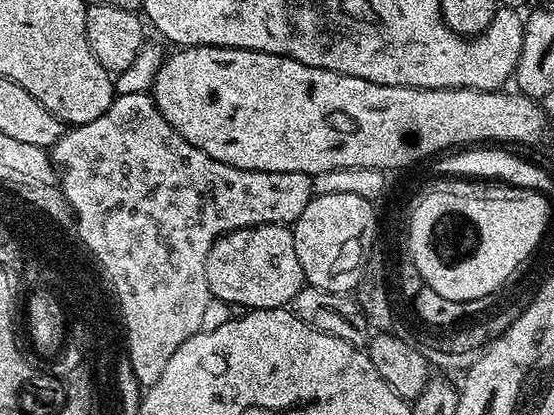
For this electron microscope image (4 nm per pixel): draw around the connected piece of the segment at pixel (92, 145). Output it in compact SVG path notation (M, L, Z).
M141 91L140 93L128 93L127 95L118 95L108 105L108 109L104 113L100 113L100 117L96 117L96 121L88 121L87 123L79 123L71 126L69 129L63 130L60 141L56 141L56 145L52 149L52 158L57 164L60 171L60 190L63 193L63 197L67 199L68 205L74 211L74 221L76 224L76 235L82 238L82 243L91 251L92 254L98 258L98 263L103 267L101 270L107 279L110 280L112 286L114 286L114 294L118 300L118 309L120 312L120 323L124 328L124 340L126 339L126 351L125 354L128 356L128 360L131 365L131 371L135 375L135 379L138 382L139 388L145 389L156 385L156 381L160 381L160 376L164 374L164 365L168 365L168 357L172 357L172 353L176 353L176 349L180 349L180 345L184 345L184 341L188 341L188 337L195 335L197 331L202 330L202 322L204 321L204 308L207 307L208 301L210 300L211 293L208 289L208 277L206 276L206 258L208 253L212 249L212 245L221 235L227 235L229 231L235 231L241 227L255 227L256 225L262 225L264 223L281 223L283 225L293 225L296 220L300 217L300 213L304 213L304 205L308 205L308 201L313 199L314 184L311 176L305 175L304 173L276 173L275 171L249 171L248 169L240 169L239 167L233 167L228 165L224 161L216 161L216 157L208 157L208 153L204 153L204 149L200 149L196 145L192 145L184 137L180 135L168 123L165 117L160 113L158 106L154 104L153 94Z

